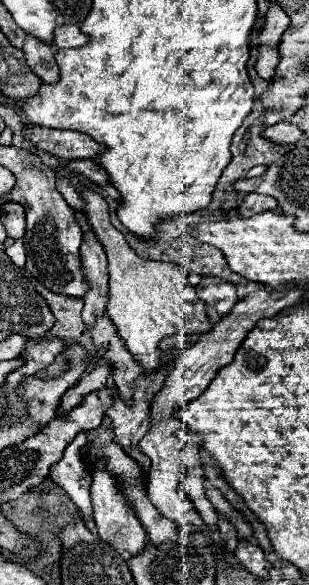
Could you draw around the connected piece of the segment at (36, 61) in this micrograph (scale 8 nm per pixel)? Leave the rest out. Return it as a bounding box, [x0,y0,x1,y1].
[22,36,60,84]

